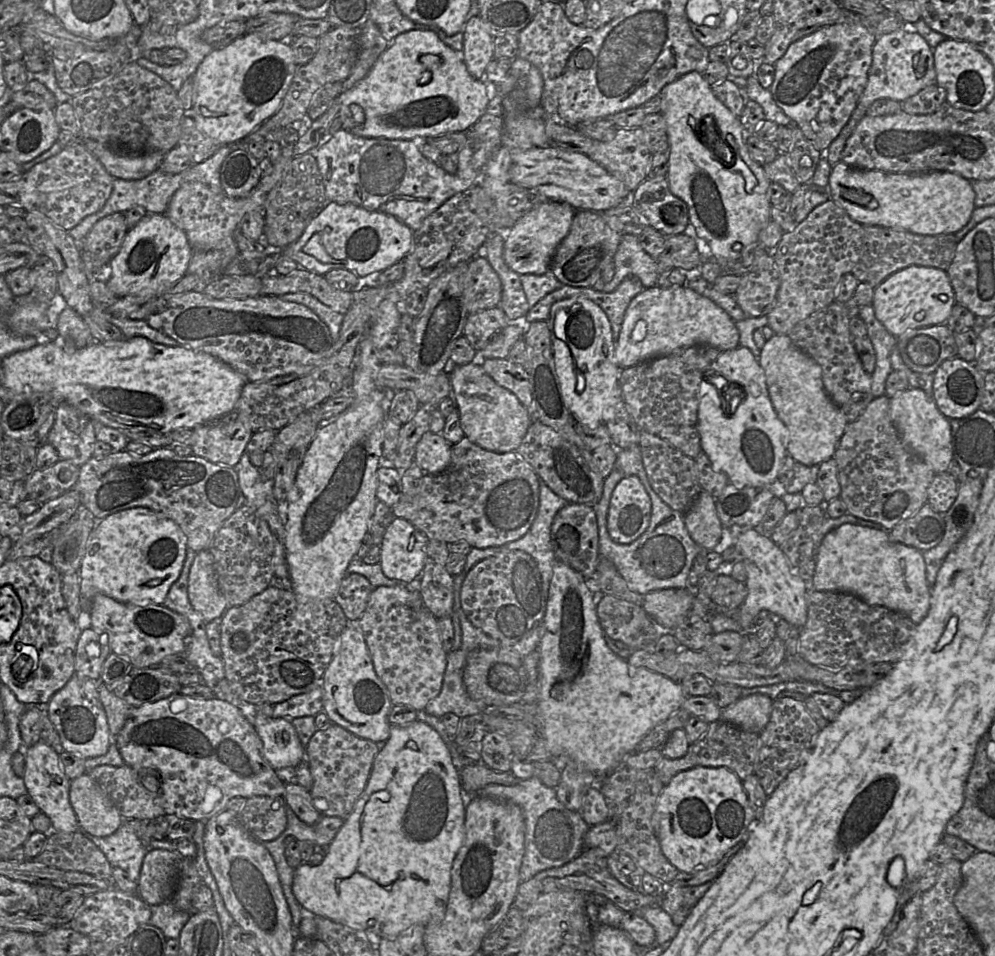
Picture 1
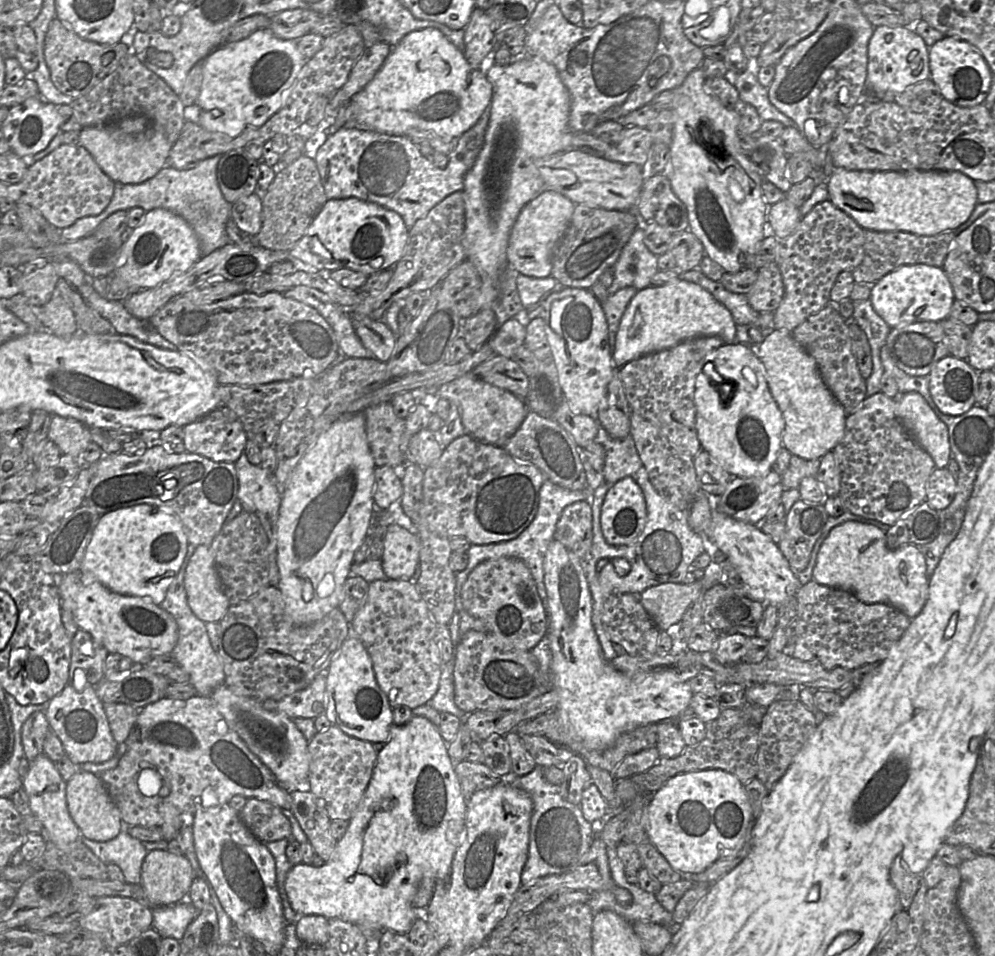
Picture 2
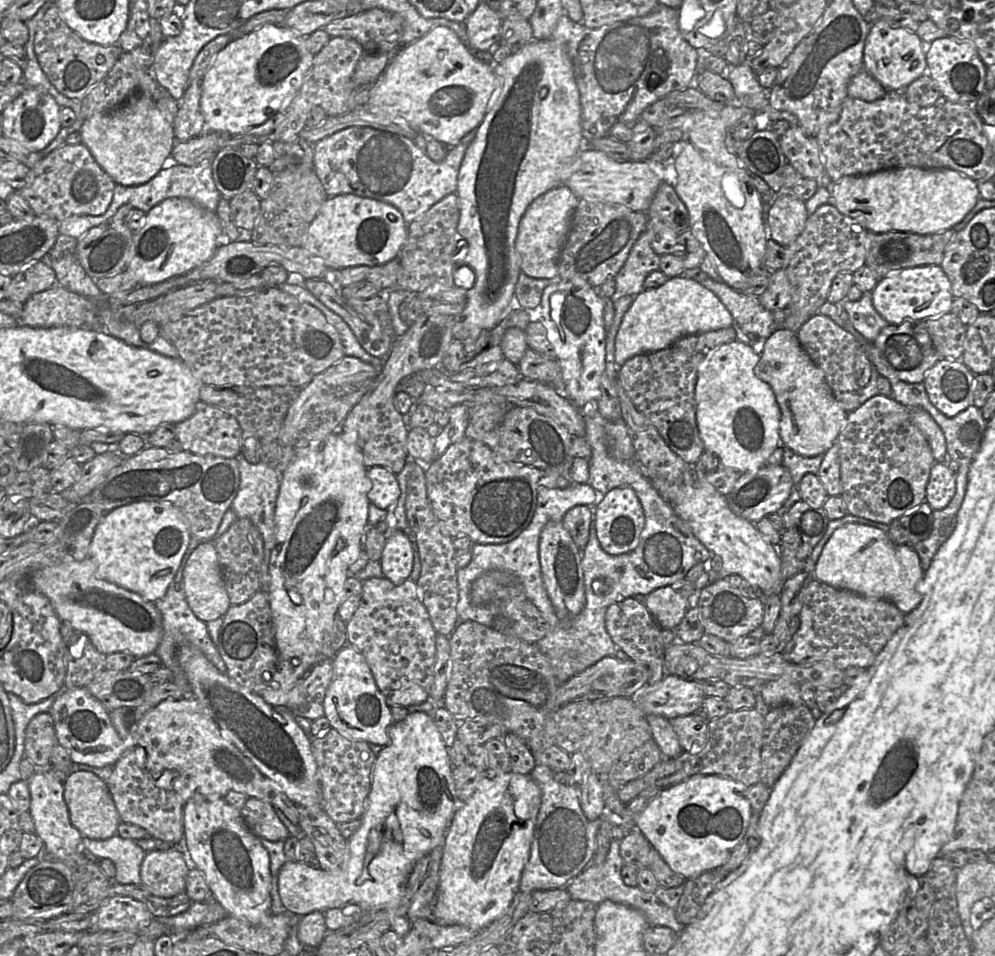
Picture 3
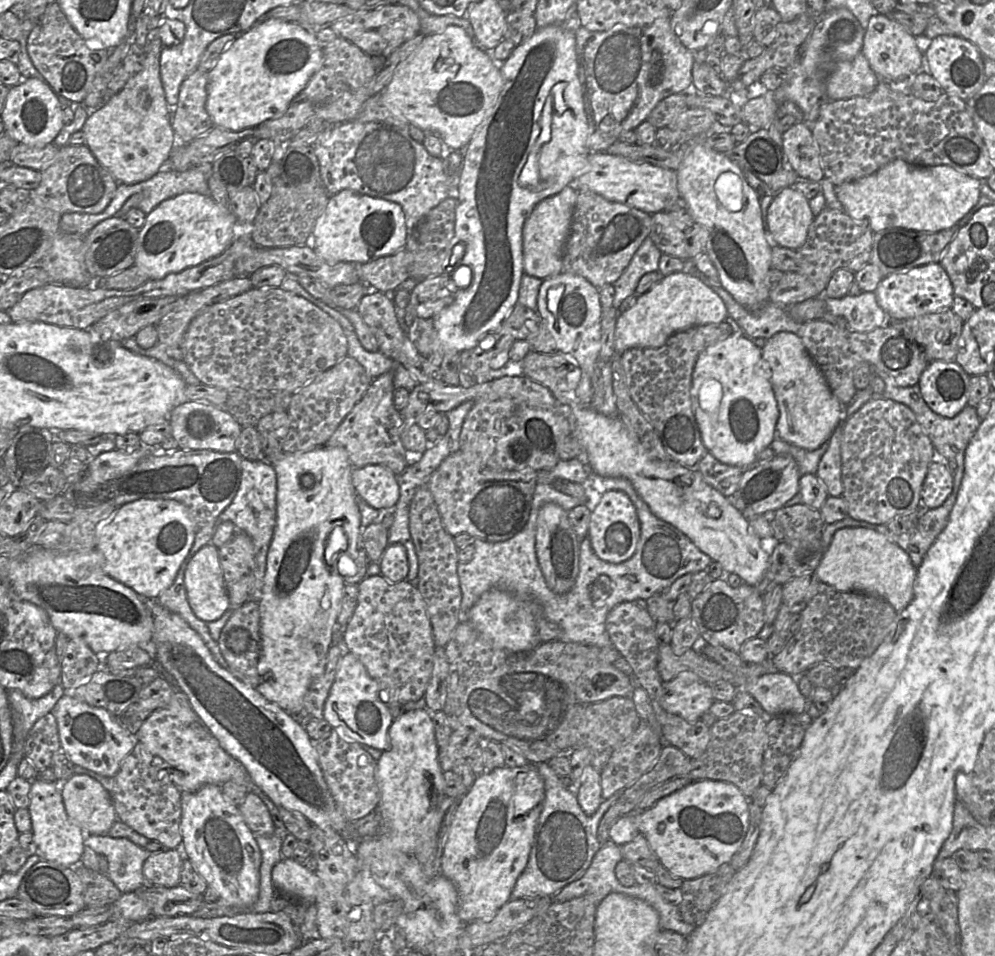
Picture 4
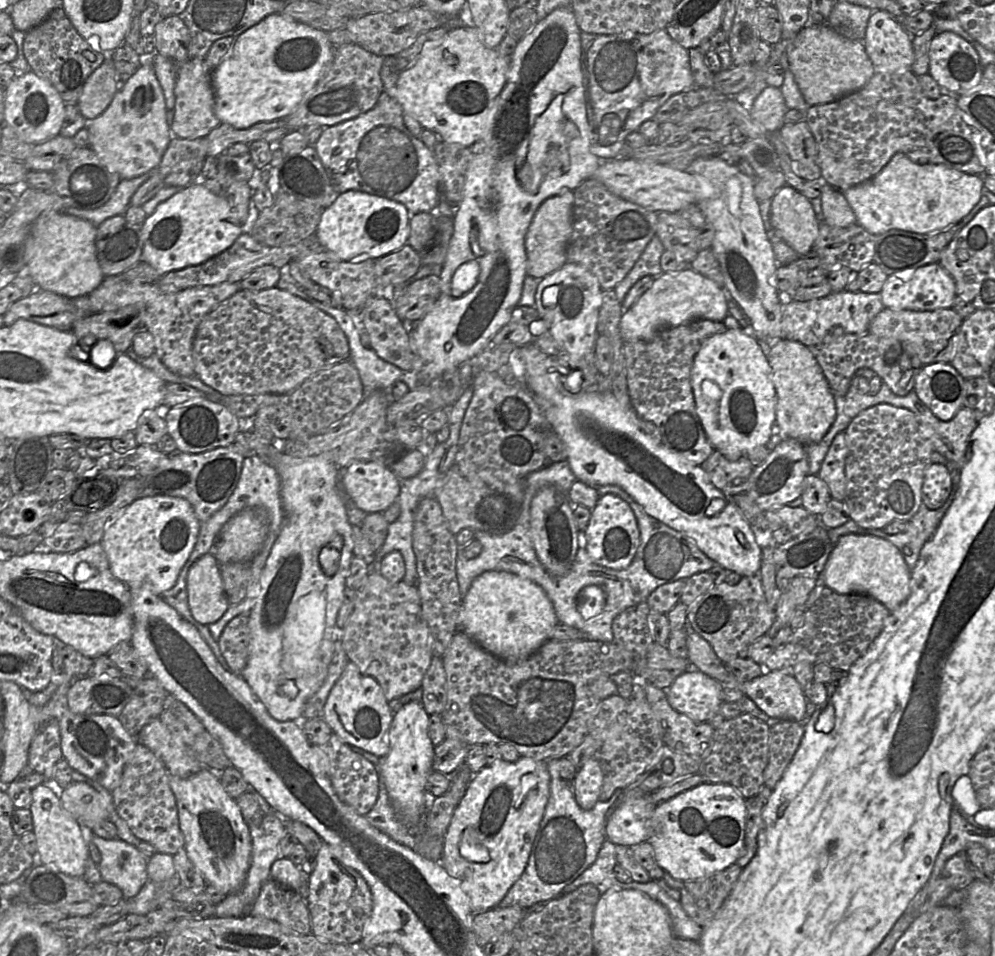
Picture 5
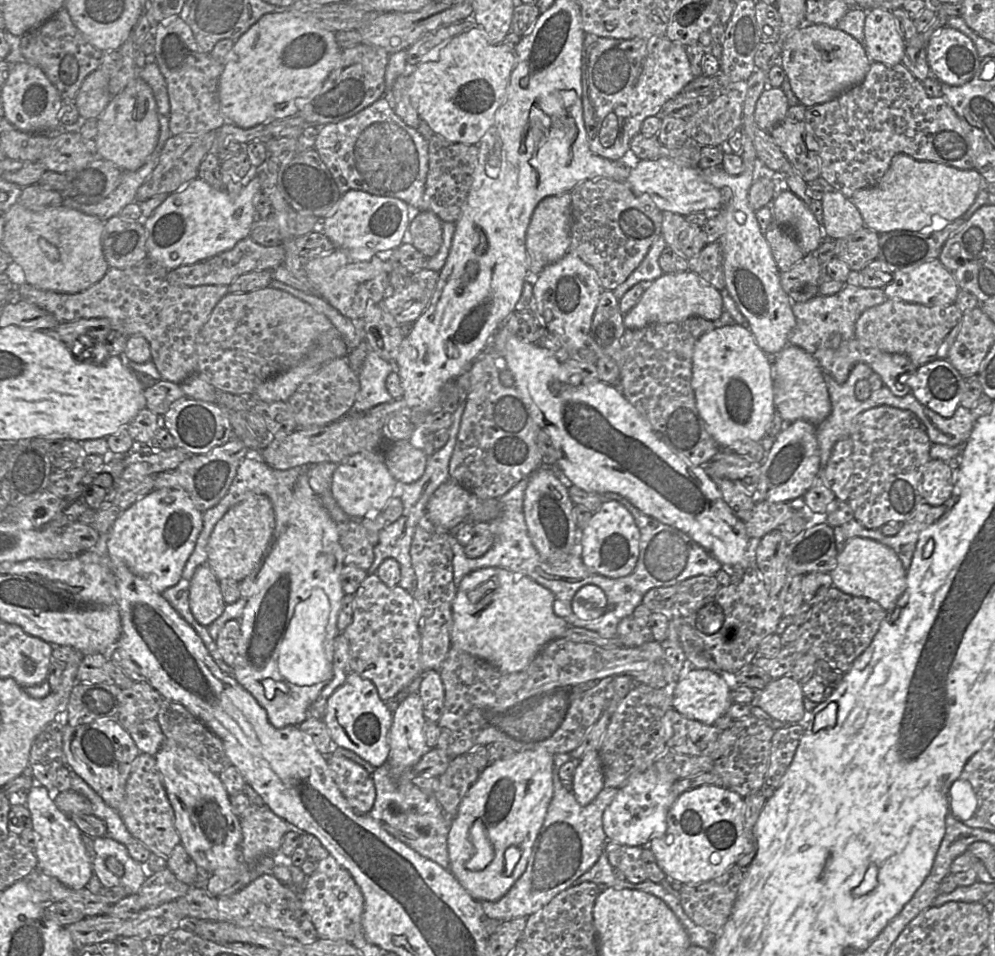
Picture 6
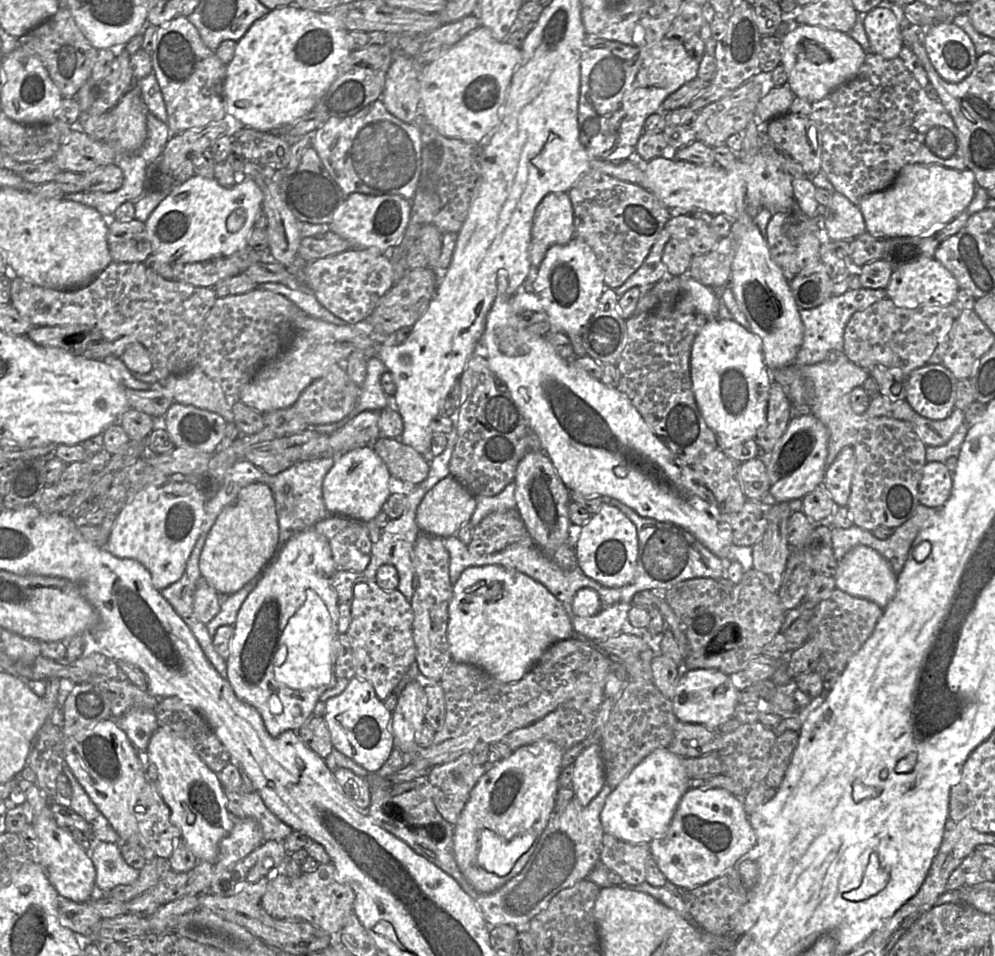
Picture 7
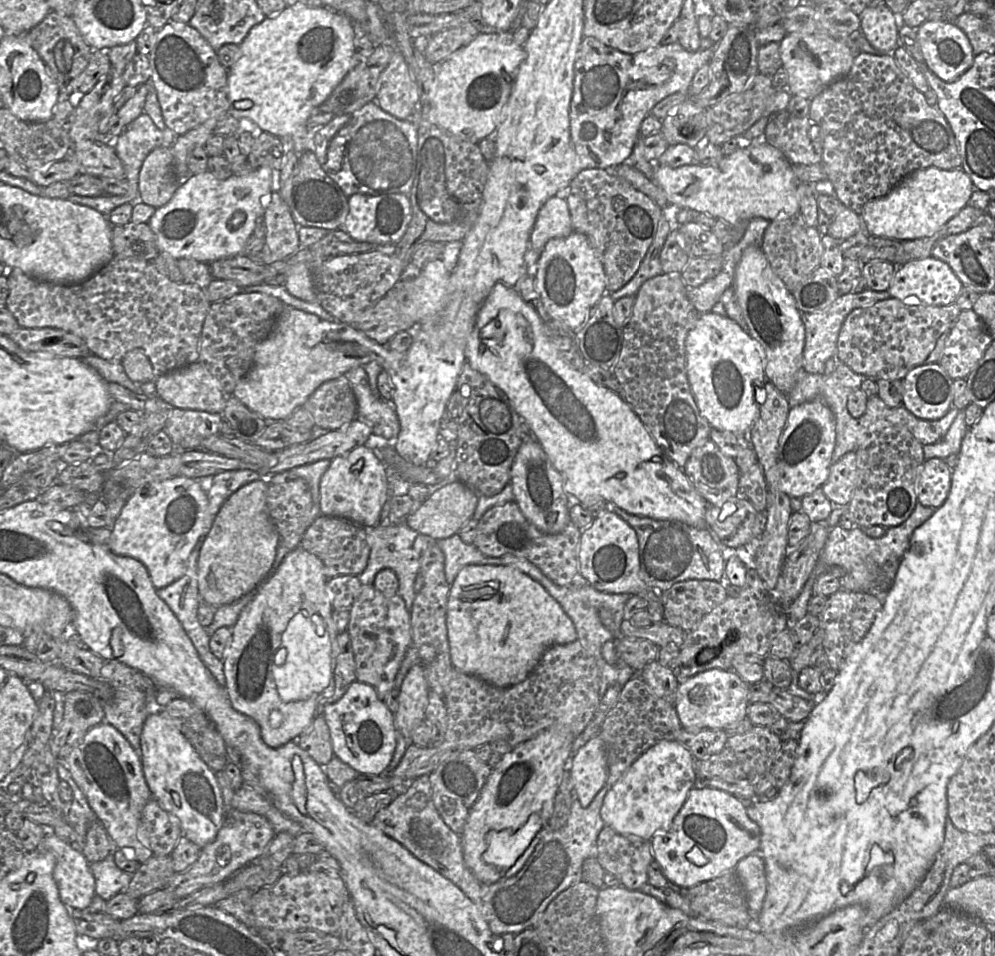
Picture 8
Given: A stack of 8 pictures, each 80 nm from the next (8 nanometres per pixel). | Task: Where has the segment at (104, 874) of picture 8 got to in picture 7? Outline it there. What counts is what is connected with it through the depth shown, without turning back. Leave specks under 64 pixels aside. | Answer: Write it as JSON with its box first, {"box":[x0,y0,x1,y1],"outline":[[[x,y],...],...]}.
{"box":[90,842,140,893],"outline":[[[95,842],[90,859],[96,871],[95,885],[105,893],[118,885],[132,884],[140,873],[126,863],[116,843]]]}

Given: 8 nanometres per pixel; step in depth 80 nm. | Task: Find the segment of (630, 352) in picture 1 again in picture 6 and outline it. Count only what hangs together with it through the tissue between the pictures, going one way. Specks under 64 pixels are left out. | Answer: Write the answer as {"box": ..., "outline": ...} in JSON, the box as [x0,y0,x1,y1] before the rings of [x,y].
{"box":[624,270,724,329],"outline":[[[690,270],[676,273],[664,273],[649,283],[638,303],[624,315],[627,329],[641,329],[650,324],[668,324],[681,322],[692,316],[700,316],[716,321],[724,311],[721,293]]]}

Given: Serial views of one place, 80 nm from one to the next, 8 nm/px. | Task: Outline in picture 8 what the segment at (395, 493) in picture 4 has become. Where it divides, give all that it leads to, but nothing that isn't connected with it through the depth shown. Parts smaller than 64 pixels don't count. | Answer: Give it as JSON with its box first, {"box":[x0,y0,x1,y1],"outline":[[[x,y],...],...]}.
{"box":[320,446,389,528],"outline":[[[359,446],[335,457],[320,482],[321,515],[346,518],[364,528],[373,528],[381,520],[389,489],[386,465],[371,447]]]}

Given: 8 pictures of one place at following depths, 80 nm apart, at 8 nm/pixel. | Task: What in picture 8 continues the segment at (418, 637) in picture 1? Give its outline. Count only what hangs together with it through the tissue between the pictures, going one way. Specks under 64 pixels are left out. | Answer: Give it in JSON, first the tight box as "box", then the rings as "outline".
{"box":[347,585,412,700],"outline":[[[374,585],[361,586],[349,611],[347,631],[354,651],[356,680],[374,687],[377,696],[384,700],[386,694],[392,689],[396,674],[412,645],[410,612],[400,595],[387,597]]]}

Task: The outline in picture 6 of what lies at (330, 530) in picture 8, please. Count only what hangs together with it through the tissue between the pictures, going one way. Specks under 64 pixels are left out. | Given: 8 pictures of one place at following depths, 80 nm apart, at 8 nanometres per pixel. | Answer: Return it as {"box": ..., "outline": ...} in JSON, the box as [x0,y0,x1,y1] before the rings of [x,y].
{"box":[337,519,374,571],"outline":[[[350,519],[337,523],[339,541],[344,551],[344,564],[355,564],[367,571],[374,560],[374,546],[366,536],[361,519]]]}

